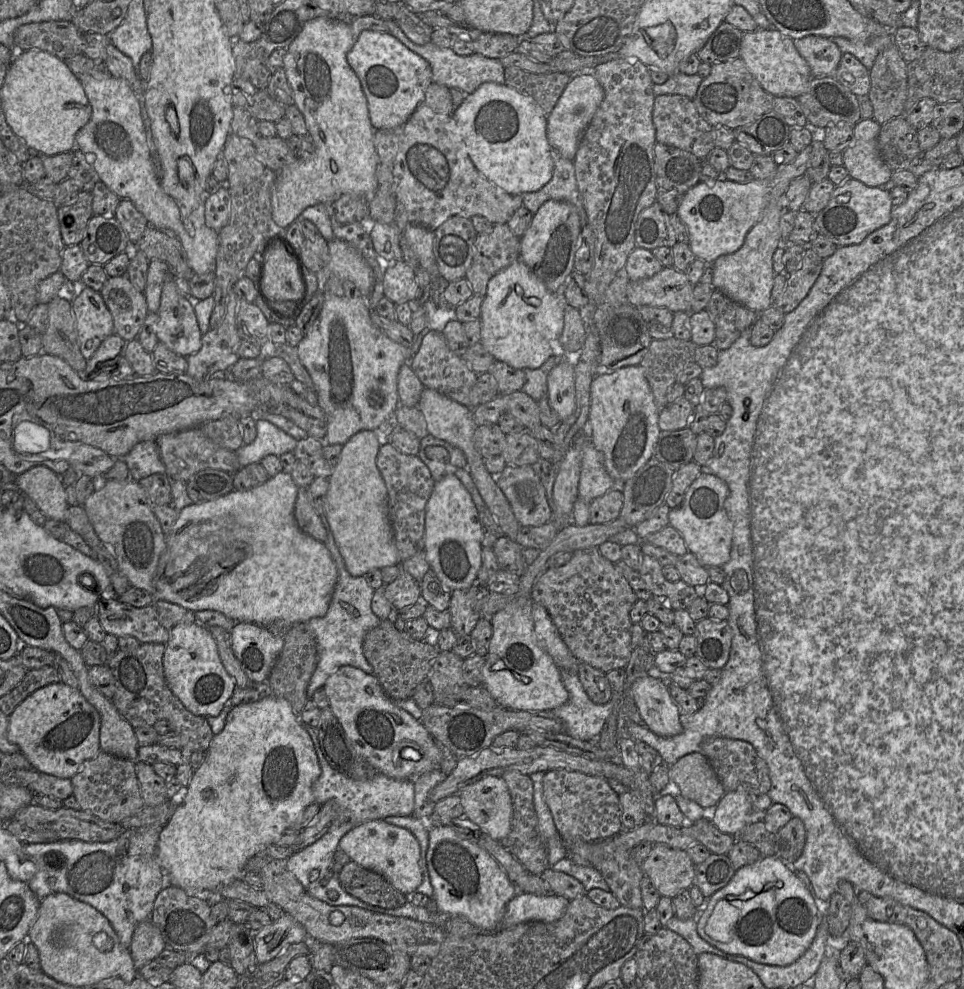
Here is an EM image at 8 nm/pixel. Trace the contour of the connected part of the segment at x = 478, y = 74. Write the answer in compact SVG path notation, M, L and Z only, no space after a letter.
M388 20L389 32L402 42L407 48L423 57L431 66L432 79L438 84L448 88L459 89L466 94L474 92L481 84L485 82L495 82L505 84L504 70L498 58L488 58L479 53L461 56L456 54L452 48L441 48L432 42L424 45L418 45L411 41L394 20Z

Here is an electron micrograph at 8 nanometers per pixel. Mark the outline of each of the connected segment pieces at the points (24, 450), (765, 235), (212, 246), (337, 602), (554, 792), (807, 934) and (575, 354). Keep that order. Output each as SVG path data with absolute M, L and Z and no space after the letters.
M20 422L13 430L12 446L19 454L37 455L49 449L50 432L35 423Z
M786 194L781 199L771 199L760 220L746 235L742 247L733 254L719 257L714 262L714 289L757 314L772 306L773 278L778 274L773 270L773 255L779 247L787 247L787 243L784 243L781 237L780 219L788 210Z
M103 70L101 74L92 74L80 81L91 105L92 113L87 124L76 134L76 147L92 159L96 179L102 181L120 199L129 199L146 217L149 226L175 235L186 250L188 264L195 274L214 272L219 246L218 232L209 228L205 223L205 204L201 204L187 217L182 217L180 202L163 191L154 158L151 156L147 143L140 102L129 83L124 79L112 76L106 70Z
M325 512L321 515L321 520L327 533L324 544L336 564L338 578L326 614L322 617L311 618L306 622L316 640L318 649L317 666L307 686L308 699L318 688L323 687L327 678L341 666L353 666L367 674L373 674L373 668L363 654L363 640L369 630L381 623L381 619L371 609L371 600L375 589L369 586L364 576L354 577L349 574L336 545Z
M555 769L543 773L543 798L564 840L593 842L613 837L623 830L619 794L602 777L578 771Z
M761 857L737 870L729 883L708 899L698 923L699 936L715 948L757 963L787 966L814 940L822 915L790 865L778 857Z
M567 305L564 310L564 328L559 338L559 343L566 353L566 360L573 366L577 364L585 342L585 324L580 311Z

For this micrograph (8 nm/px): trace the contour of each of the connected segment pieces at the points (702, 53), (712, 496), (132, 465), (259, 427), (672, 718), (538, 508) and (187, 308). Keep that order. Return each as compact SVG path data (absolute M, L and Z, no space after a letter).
M723 21L695 54L707 64L726 62L739 57L743 32Z
M702 472L685 493L682 503L669 512L669 526L683 537L687 549L706 567L722 567L730 559L733 525L725 509L727 484L713 474Z
M155 441L137 443L122 457L129 469L129 478L135 481L155 473L165 473L165 465Z
M256 419L255 423L257 435L254 441L235 451L241 467L260 463L267 455L280 456L294 451L298 441L294 437L267 420Z
M646 675L636 679L632 685L634 701L638 708L643 724L661 737L673 737L680 734L683 730L680 711L671 697L668 684L658 676Z
M507 465L495 478L521 526L541 526L553 519L545 488L531 465Z
M174 278L164 282L158 316L157 337L168 349L183 357L200 350L202 334L193 303L179 293Z

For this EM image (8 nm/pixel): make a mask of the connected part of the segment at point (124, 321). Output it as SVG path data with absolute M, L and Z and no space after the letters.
M121 275L108 277L100 294L113 317L114 333L125 341L137 339L149 313L143 292Z

